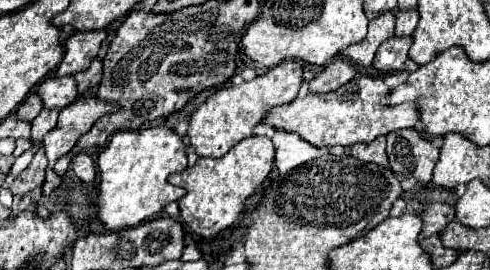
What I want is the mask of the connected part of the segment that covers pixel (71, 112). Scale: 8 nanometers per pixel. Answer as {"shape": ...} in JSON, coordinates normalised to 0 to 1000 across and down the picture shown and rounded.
{"shape":[[[163,359],[139,396],[122,411],[118,463],[94,493],[90,559],[98,581],[98,619],[110,619],[114,589],[135,574],[159,507],[192,463],[212,419],[229,419],[241,404],[241,381],[212,381],[200,359]]]}

